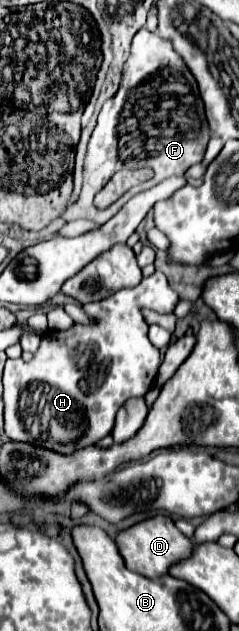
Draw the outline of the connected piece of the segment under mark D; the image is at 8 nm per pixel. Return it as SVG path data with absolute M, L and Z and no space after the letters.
M155 515L149 517L145 521L139 521L135 525L131 525L129 529L123 529L117 533L115 543L119 547L119 553L123 553L125 565L127 569L145 575L145 577L161 577L169 571L169 567L185 557L191 555L193 551L193 543L191 539L187 539L171 521L169 515Z

